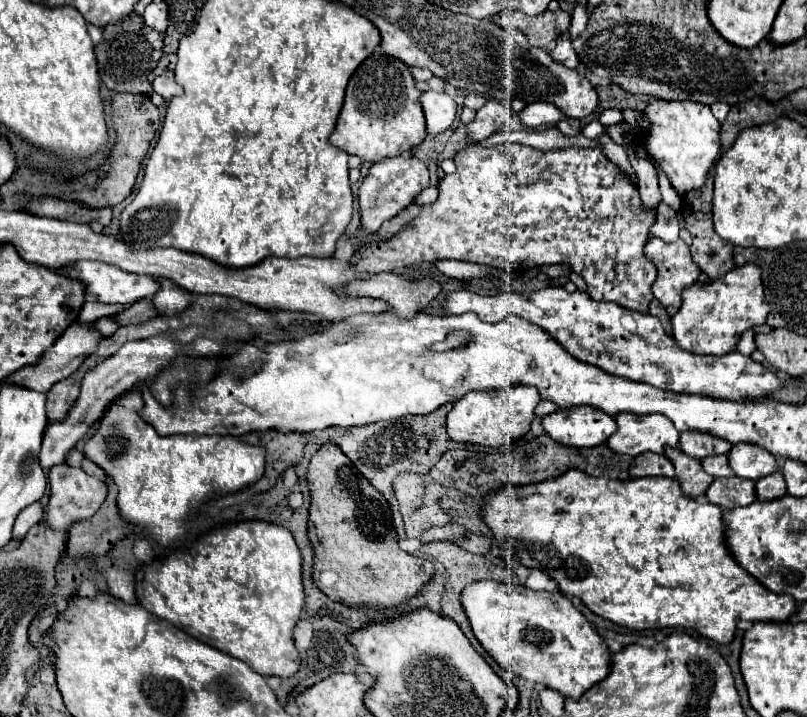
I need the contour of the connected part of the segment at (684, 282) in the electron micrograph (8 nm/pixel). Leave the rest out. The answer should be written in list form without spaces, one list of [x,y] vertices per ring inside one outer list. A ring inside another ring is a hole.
[[[650,239],[644,247],[644,255],[658,269],[658,277],[652,285],[654,299],[658,299],[666,309],[678,309],[682,291],[696,283],[700,275],[698,265],[690,257],[688,245],[682,239],[674,243]]]

